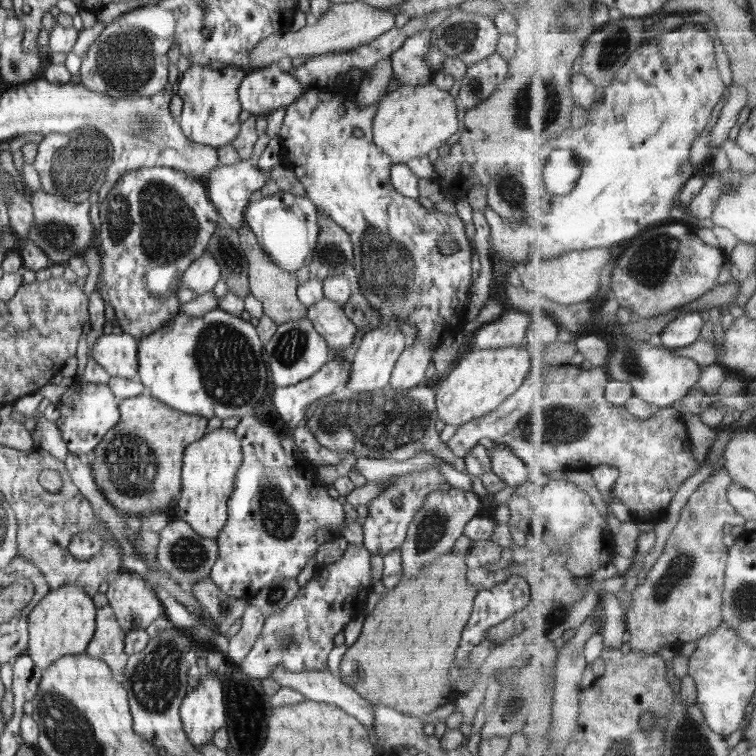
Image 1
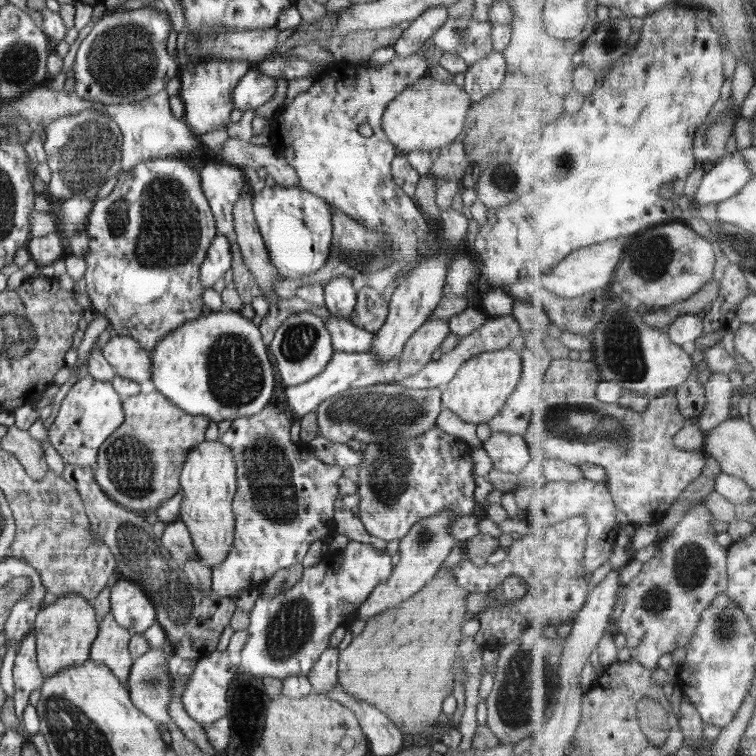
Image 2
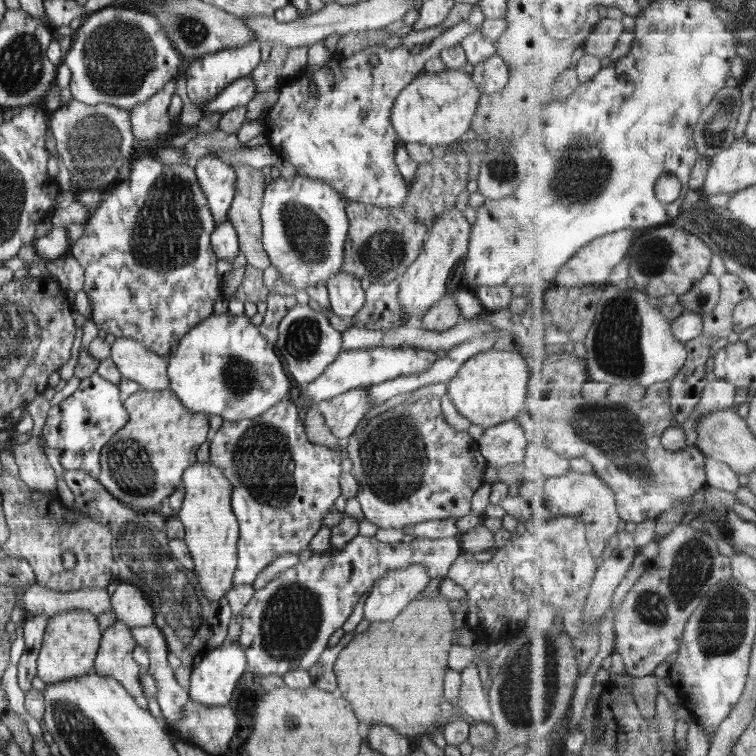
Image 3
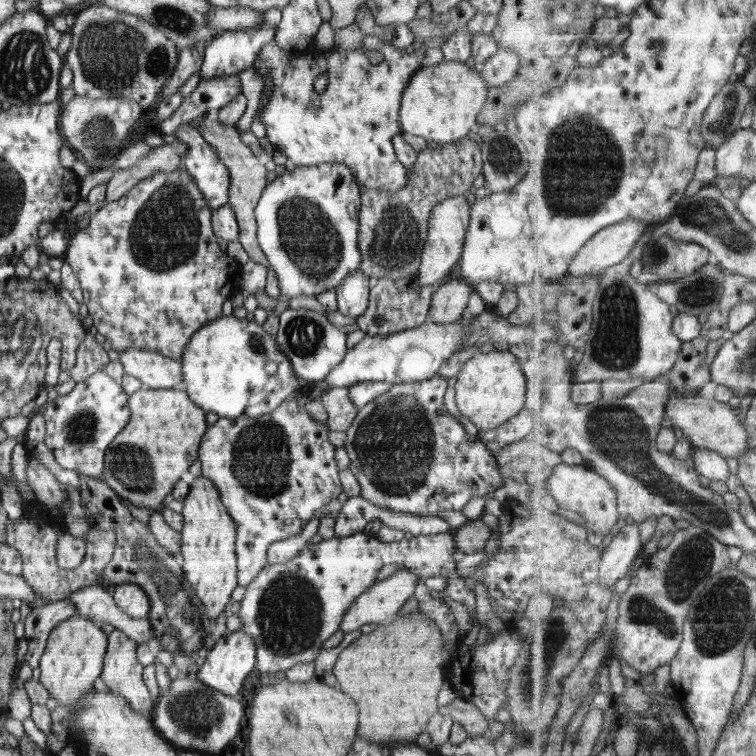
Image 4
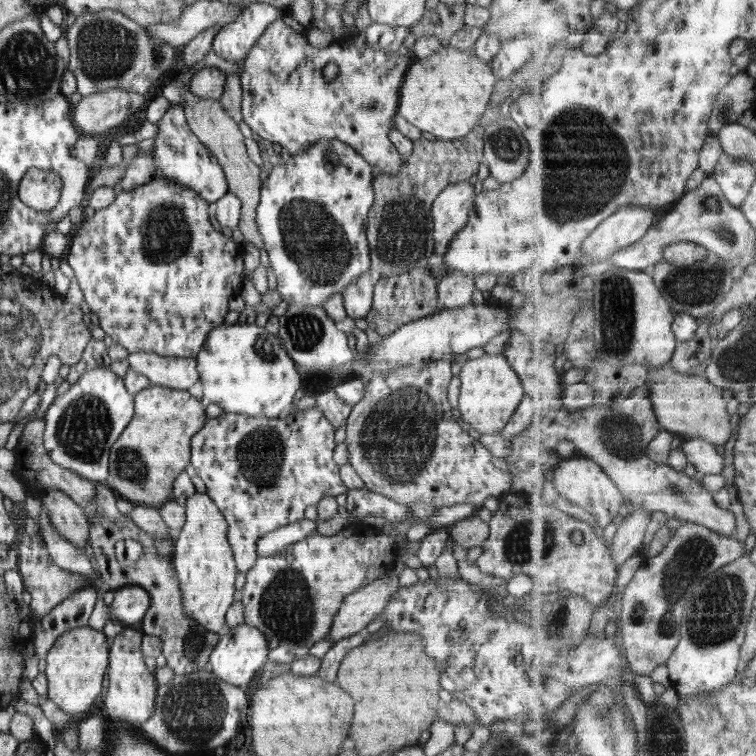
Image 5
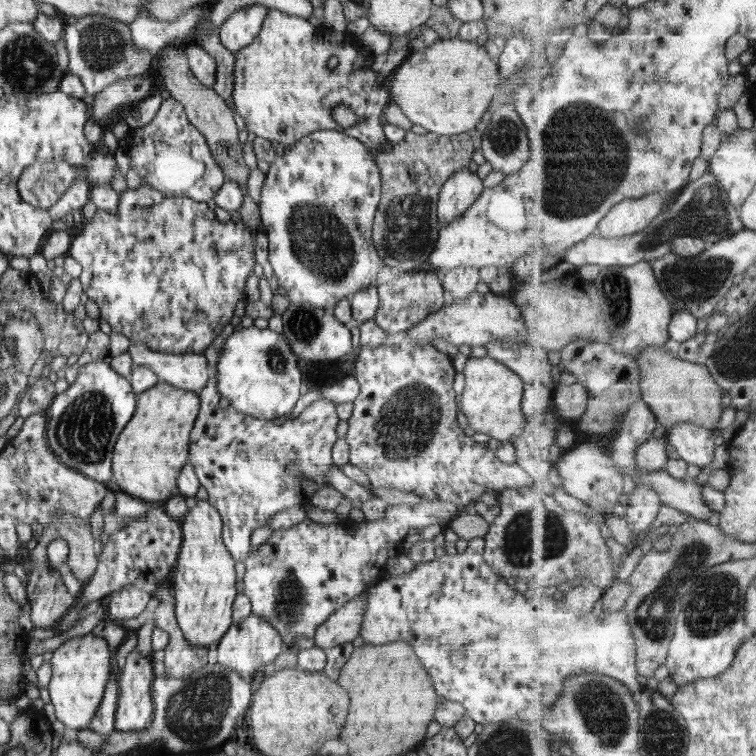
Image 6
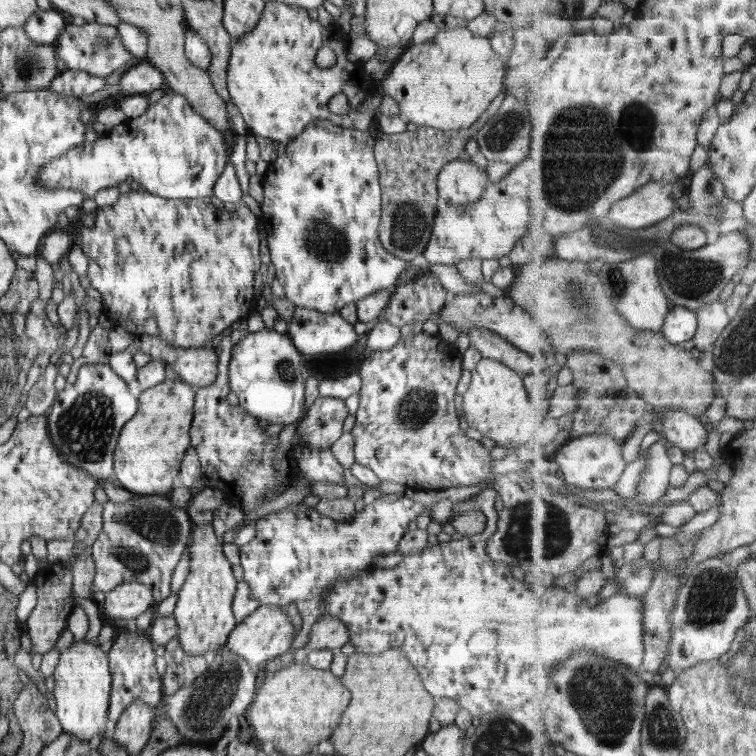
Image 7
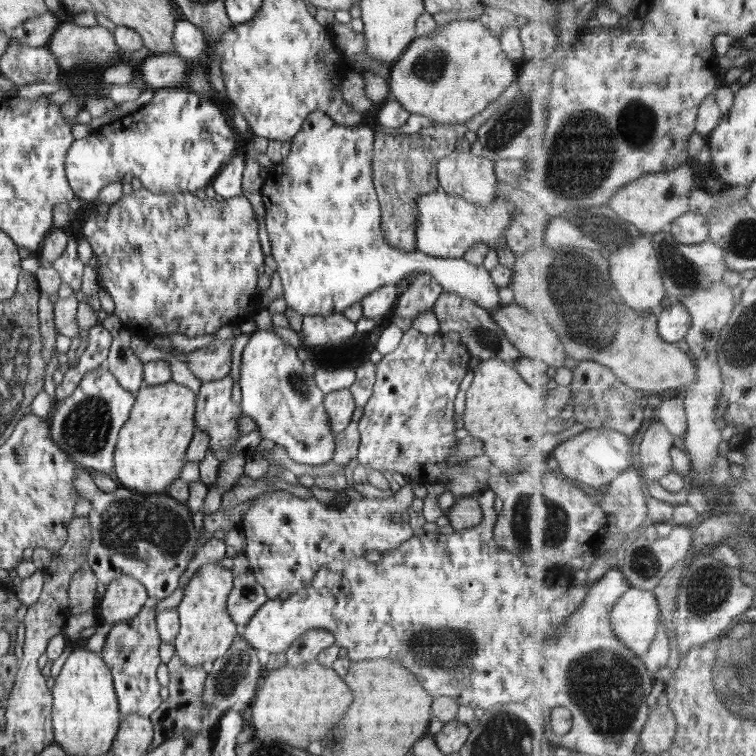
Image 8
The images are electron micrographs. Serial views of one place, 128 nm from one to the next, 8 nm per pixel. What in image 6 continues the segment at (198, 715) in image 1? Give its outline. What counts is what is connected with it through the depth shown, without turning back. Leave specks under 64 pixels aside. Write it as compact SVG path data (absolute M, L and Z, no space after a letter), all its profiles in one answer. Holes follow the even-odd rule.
M252 613L244 620L236 624L232 623L230 629L224 634L217 645L217 662L234 672L238 670L242 678L249 680L254 672L272 662L284 650L283 645L284 637L272 627L272 624L265 618Z

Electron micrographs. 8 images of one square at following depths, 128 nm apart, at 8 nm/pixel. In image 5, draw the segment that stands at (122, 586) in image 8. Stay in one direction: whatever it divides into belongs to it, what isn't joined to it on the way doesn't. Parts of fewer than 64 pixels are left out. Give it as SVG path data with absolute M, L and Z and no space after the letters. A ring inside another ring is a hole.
M127 585L115 590L111 603L112 616L126 627L140 622L149 610L151 598L138 585Z

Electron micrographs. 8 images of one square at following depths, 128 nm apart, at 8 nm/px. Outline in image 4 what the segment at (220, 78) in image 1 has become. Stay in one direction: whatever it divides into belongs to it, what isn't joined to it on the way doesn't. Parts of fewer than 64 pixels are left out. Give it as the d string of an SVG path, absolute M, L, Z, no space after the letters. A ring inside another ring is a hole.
M272 8L262 11L262 23L244 31L226 31L216 35L210 43L207 44L204 62L200 71L200 82L206 79L216 79L228 75L238 75L246 69L254 68L254 61L260 55L264 45L272 42L275 38L276 28L282 21L281 9Z

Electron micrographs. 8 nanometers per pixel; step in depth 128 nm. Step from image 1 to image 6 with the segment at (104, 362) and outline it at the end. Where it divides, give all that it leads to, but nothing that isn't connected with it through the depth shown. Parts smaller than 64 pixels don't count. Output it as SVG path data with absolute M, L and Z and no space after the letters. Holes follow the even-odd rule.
M132 342L128 349L135 366L149 368L160 382L182 390L201 391L209 381L209 366L203 353L168 354L152 350L145 342Z

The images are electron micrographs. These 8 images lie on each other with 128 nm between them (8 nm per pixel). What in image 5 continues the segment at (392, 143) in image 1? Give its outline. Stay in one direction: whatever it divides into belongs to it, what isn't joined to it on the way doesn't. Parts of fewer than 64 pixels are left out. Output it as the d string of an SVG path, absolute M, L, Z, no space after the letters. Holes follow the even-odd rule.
M439 46L433 56L426 59L414 59L410 69L406 70L402 87L400 87L400 99L398 110L412 126L419 128L421 132L430 132L437 139L454 140L464 137L474 130L481 117L488 112L494 86L498 82L491 64L482 62L470 52L461 52L450 46Z

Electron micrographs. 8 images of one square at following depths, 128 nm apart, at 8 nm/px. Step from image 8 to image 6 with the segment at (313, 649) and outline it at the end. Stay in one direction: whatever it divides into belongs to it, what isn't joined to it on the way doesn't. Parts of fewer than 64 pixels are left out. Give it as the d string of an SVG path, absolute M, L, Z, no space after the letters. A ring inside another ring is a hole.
M362 591L350 599L342 608L334 611L326 622L320 624L314 634L316 647L332 648L334 645L352 643L358 636L367 605L367 592Z

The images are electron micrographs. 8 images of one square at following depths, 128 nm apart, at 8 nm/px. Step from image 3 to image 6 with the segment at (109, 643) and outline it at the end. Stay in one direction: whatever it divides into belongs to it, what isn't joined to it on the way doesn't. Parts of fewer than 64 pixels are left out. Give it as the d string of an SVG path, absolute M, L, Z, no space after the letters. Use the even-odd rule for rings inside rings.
M135 649L119 666L116 731L139 731L152 720L154 705L151 686L155 679L152 661L152 658L143 657Z

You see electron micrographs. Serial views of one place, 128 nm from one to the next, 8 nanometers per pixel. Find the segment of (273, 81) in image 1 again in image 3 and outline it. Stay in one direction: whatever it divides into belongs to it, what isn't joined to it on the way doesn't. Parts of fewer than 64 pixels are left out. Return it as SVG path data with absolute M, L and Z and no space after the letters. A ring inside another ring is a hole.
M249 75L234 80L226 89L222 90L220 95L198 107L203 114L212 114L213 112L224 113L238 106L247 106L248 102L256 95L254 80Z

